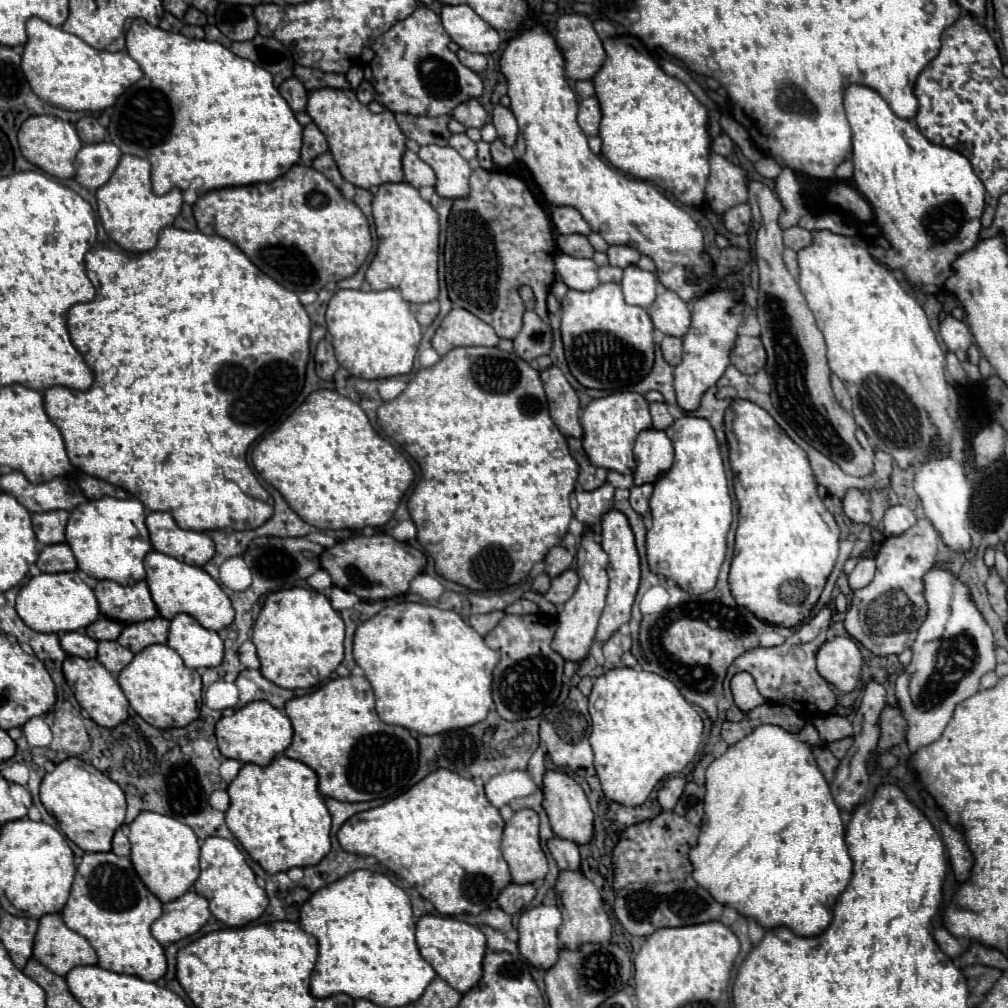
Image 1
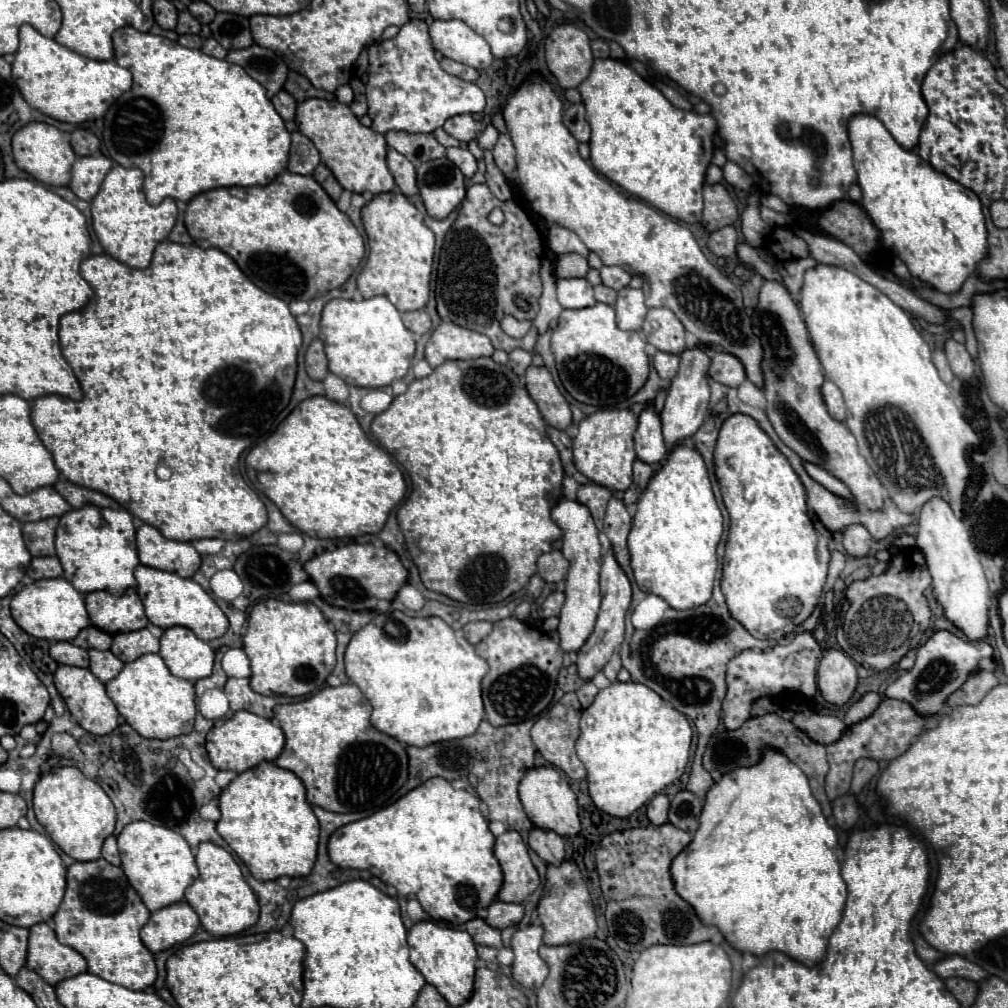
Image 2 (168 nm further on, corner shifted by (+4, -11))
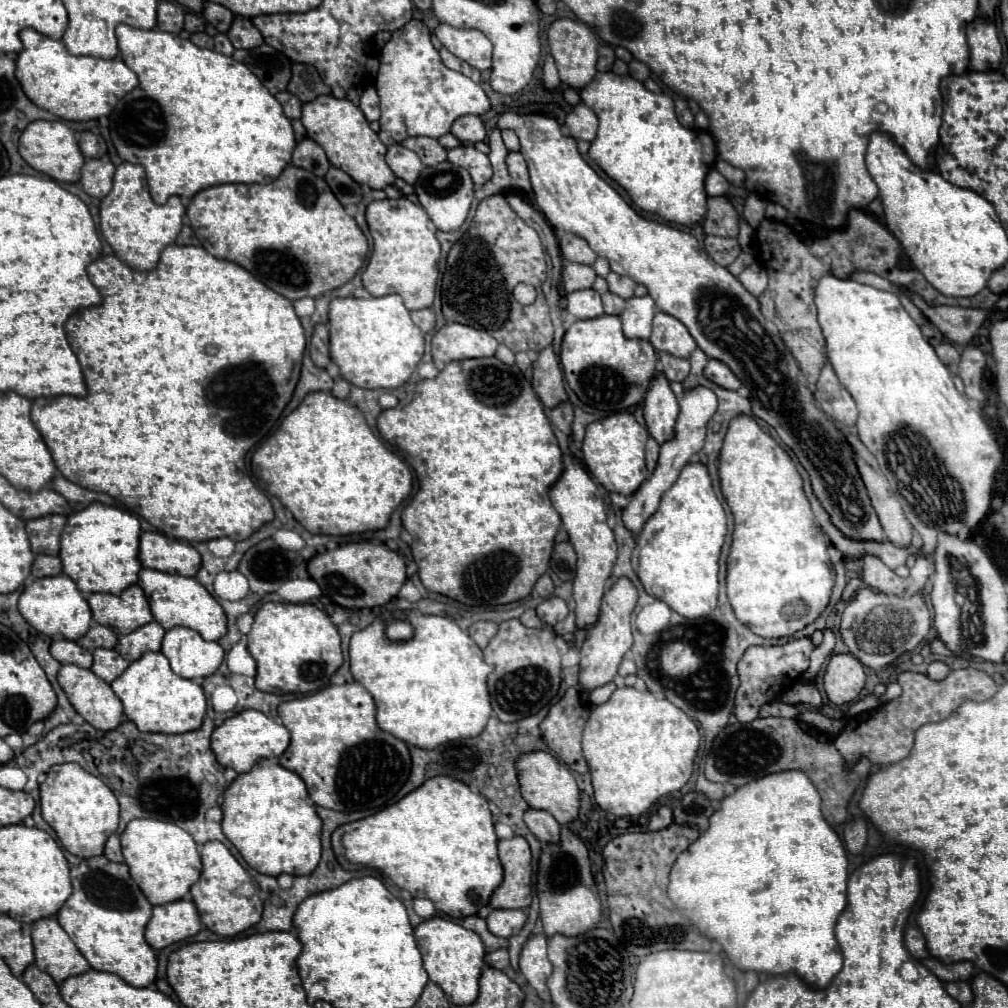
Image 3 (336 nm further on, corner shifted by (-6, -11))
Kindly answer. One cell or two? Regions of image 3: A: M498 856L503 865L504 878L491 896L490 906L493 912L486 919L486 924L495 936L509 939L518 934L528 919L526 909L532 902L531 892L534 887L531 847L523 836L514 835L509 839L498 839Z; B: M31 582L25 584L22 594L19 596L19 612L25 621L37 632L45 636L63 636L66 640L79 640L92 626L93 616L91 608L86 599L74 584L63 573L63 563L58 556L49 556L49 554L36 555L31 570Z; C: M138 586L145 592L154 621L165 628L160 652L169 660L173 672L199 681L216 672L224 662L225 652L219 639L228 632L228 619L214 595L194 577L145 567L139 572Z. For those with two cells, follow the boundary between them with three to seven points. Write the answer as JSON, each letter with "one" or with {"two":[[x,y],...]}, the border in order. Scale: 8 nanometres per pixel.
{"A":{"two":[[493,909],[523,908],[525,910]]},"B":{"two":[[62,573],[47,576],[33,579]]},"C":{"two":[[166,631],[176,625],[183,625],[191,627],[204,639],[218,641]]}}

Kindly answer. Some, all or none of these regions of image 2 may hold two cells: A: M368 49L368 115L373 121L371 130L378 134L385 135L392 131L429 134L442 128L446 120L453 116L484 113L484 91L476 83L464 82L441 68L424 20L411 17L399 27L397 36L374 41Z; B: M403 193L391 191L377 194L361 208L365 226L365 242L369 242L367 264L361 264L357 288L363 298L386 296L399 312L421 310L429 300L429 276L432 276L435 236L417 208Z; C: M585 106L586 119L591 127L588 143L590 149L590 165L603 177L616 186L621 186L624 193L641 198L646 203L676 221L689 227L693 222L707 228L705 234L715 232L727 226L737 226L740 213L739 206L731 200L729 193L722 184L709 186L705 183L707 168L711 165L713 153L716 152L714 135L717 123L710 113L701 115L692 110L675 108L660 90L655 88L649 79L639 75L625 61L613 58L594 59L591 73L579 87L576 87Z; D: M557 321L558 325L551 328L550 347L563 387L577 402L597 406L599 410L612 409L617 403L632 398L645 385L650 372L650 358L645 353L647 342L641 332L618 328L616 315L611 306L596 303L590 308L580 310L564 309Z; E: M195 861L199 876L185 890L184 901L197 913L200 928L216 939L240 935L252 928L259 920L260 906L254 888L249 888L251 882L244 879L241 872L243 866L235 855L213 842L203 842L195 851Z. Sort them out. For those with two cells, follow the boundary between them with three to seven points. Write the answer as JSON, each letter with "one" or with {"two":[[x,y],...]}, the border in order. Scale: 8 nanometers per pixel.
{"A":"one","B":"one","C":{"two":[[704,184],[701,190],[703,207],[700,224]]},"D":"one","E":"one"}

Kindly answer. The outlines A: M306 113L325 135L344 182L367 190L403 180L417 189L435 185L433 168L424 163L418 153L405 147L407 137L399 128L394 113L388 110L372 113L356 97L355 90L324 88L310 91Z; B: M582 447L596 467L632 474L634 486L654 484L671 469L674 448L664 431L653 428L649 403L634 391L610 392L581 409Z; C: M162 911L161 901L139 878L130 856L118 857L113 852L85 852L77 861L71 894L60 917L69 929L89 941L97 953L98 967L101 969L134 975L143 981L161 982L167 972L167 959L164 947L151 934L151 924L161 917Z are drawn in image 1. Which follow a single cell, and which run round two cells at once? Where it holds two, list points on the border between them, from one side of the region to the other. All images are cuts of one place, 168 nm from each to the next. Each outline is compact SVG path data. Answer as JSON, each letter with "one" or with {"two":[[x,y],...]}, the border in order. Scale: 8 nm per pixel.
{"A":{"two":[[407,148],[401,159],[404,179]]},"B":{"two":[[652,428],[644,429],[634,440],[633,458],[635,466],[632,474]]},"C":"one"}

